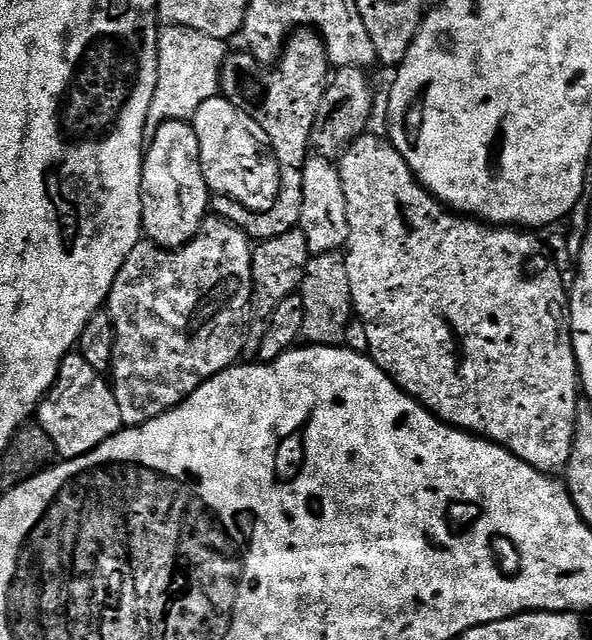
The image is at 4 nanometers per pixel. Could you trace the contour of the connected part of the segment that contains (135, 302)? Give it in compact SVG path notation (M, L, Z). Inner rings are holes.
M213 215L207 216L206 220L202 222L202 226L198 228L198 234L193 237L187 245L183 245L180 249L161 249L160 246L154 244L153 241L141 240L136 247L132 247L132 255L128 255L128 259L124 259L124 267L120 267L120 271L116 275L116 283L112 287L108 298L108 312L112 323L114 324L114 358L110 364L109 376L112 378L112 388L116 395L116 403L120 407L120 419L123 426L133 427L136 425L143 425L148 423L152 419L156 419L160 414L168 412L169 409L174 409L184 398L190 397L192 391L196 391L204 384L210 377L215 377L217 373L222 373L226 369L229 369L231 365L235 364L243 356L244 346L246 343L246 334L248 332L248 320L246 321L246 313L248 317L248 310L251 308L254 299L254 284L252 283L252 259L254 258L254 250L252 248L252 242L246 234L242 233L234 226L231 221L226 221L223 217L216 217Z

